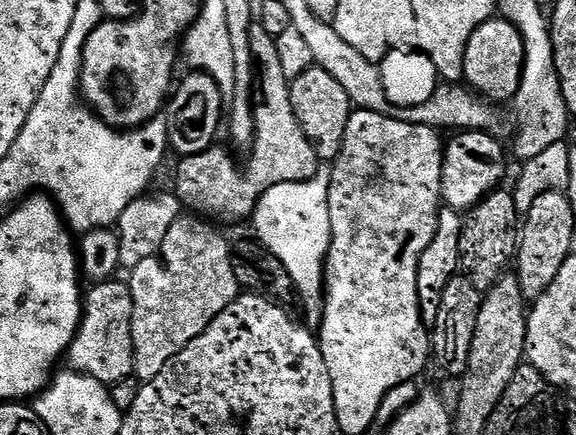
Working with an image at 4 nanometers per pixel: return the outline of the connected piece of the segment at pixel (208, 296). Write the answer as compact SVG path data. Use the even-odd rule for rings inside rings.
M181 217L170 226L166 239L162 241L160 251L148 257L130 271L127 280L128 288L132 290L134 301L134 317L132 318L132 336L134 337L134 375L141 384L149 383L190 341L194 341L207 329L241 294L240 282L234 277L232 264L232 247L218 232L211 222L200 217Z

